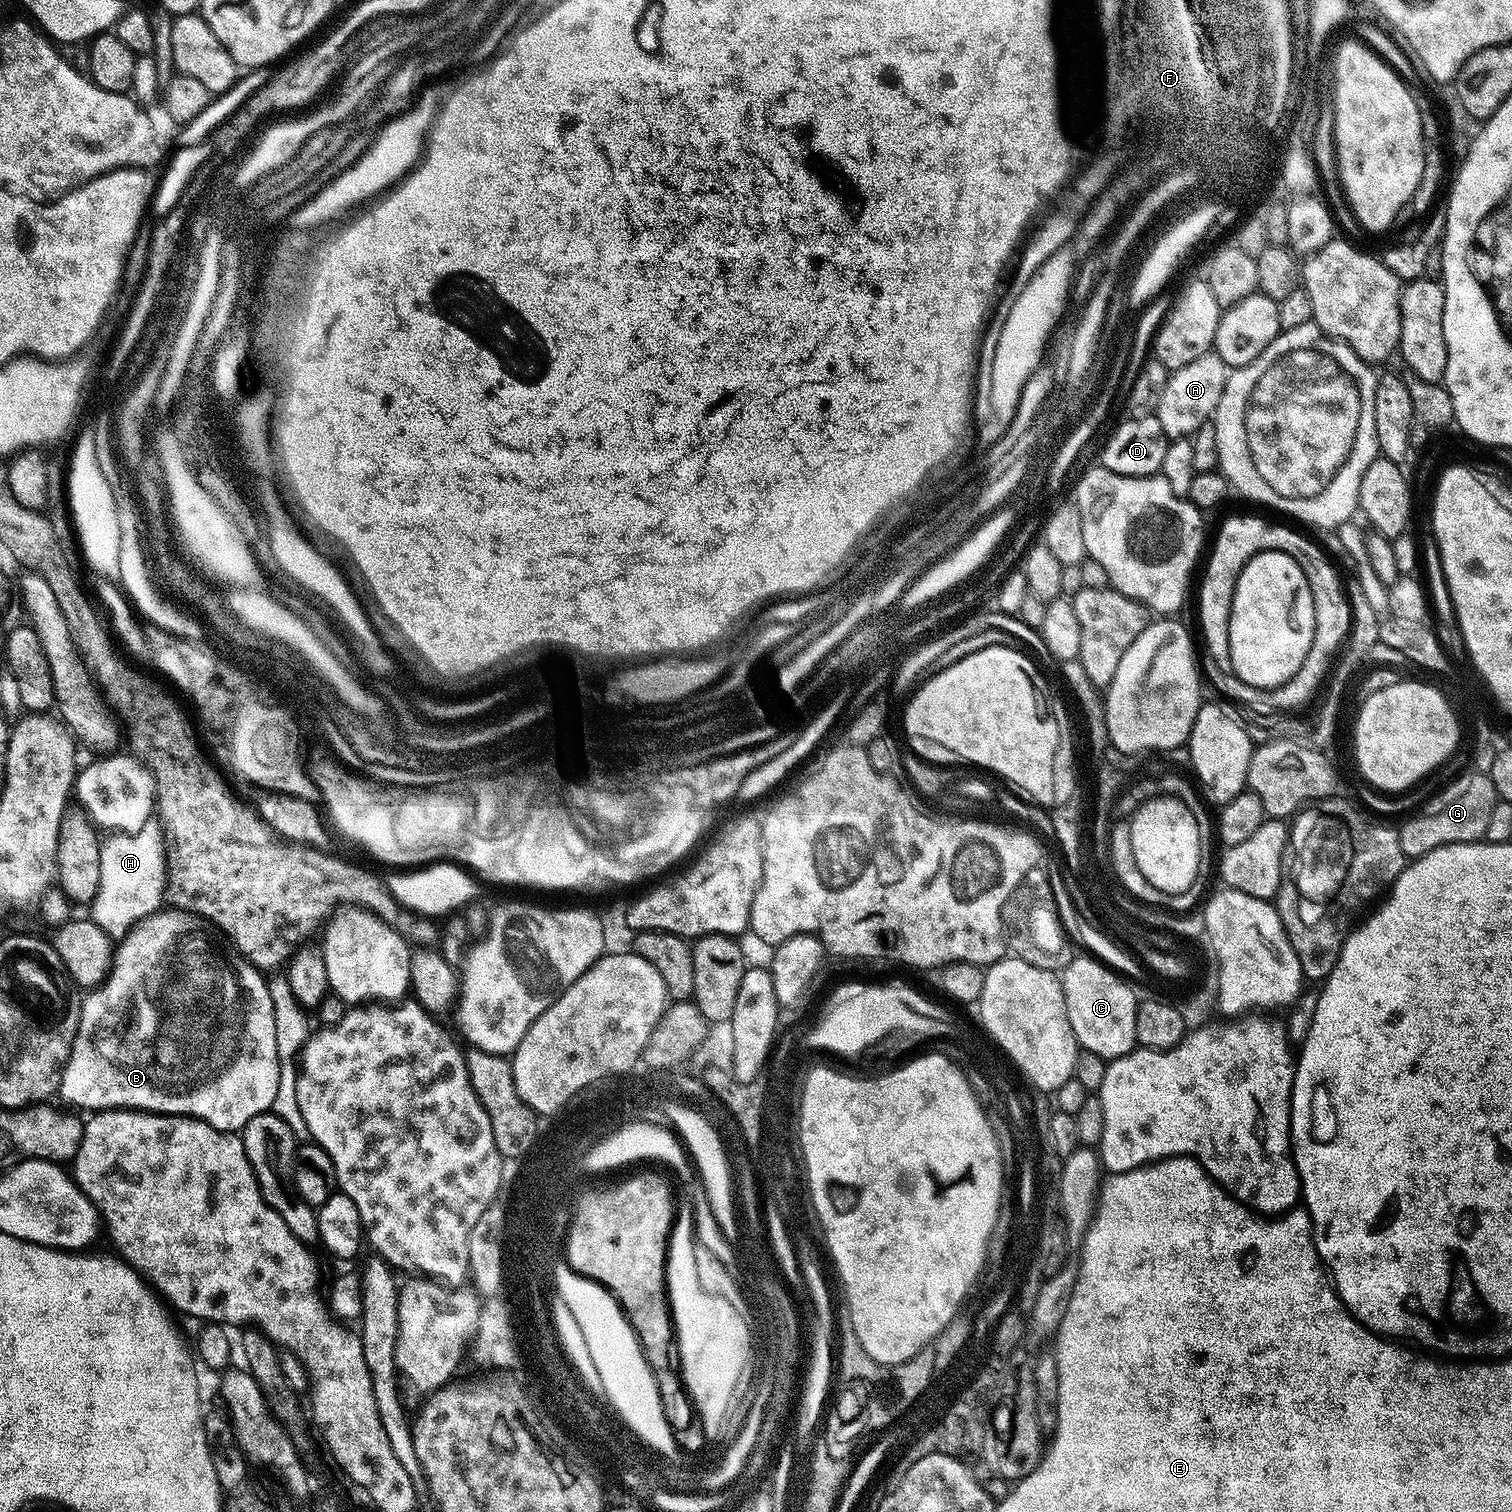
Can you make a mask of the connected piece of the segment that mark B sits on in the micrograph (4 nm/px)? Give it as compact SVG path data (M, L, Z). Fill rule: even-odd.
M171 906L165 907L158 912L151 912L146 918L142 918L134 927L127 932L122 939L115 945L112 953L112 968L108 971L108 976L105 977L101 984L96 985L91 989L80 1001L80 1017L78 1018L78 1030L74 1034L74 1046L70 1050L70 1058L64 1067L64 1073L60 1075L60 1090L58 1093L59 1099L64 1099L65 1105L71 1106L73 1109L81 1110L80 1108L92 1108L88 1110L107 1110L110 1108L135 1108L138 1112L161 1112L167 1116L192 1116L195 1120L206 1122L210 1126L214 1126L214 1130L222 1130L223 1132L239 1133L245 1126L246 1122L250 1122L250 1118L254 1118L258 1114L269 1111L274 1102L274 1094L278 1094L278 1082L280 1081L280 1059L278 1058L278 1045L274 1035L274 1006L270 1002L270 990L265 973L261 969L244 959L243 956L235 951L223 948L216 941L218 937L217 929L213 928L207 920L200 916L195 916L193 912L184 912L180 908Z

